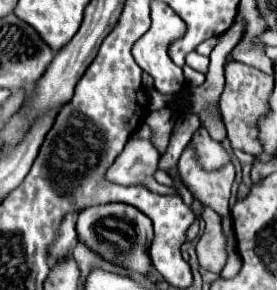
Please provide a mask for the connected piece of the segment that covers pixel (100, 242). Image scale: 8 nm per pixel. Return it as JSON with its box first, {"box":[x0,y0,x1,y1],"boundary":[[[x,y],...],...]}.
{"box":[77,203,153,273],"boundary":[[[105,203],[105,205],[93,205],[87,207],[79,213],[77,219],[77,233],[79,233],[79,241],[87,243],[93,251],[101,253],[105,259],[127,267],[127,269],[135,269],[139,273],[147,273],[151,259],[149,259],[149,245],[153,239],[153,227],[151,221],[145,217],[145,213],[141,213],[139,209],[135,209],[133,205],[125,205],[125,203]]]}

